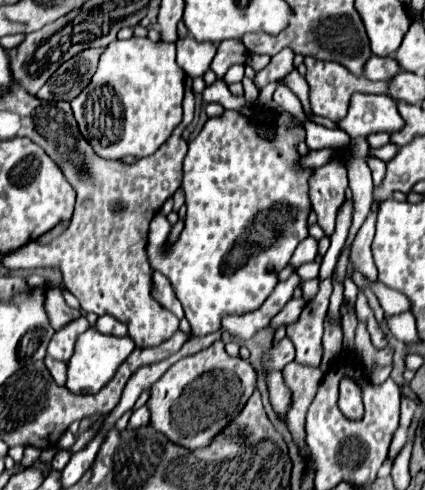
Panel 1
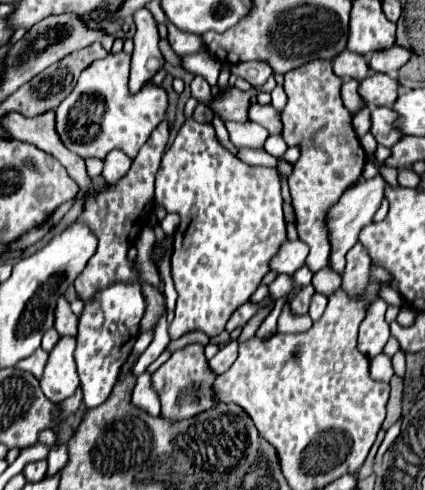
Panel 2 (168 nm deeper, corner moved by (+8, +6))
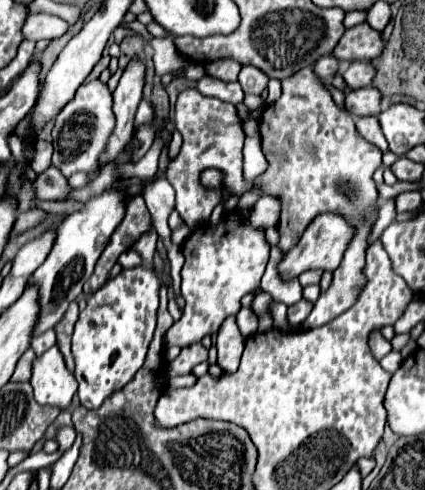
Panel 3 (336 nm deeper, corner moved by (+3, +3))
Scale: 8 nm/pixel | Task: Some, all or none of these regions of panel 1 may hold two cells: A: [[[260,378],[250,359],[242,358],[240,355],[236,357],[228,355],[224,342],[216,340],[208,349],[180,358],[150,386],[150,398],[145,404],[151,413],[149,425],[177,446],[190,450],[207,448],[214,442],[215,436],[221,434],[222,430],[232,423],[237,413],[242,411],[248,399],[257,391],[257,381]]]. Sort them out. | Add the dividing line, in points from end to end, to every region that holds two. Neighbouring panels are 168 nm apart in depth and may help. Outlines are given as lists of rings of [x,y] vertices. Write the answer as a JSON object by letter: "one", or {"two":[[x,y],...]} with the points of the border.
{"A":"one"}

